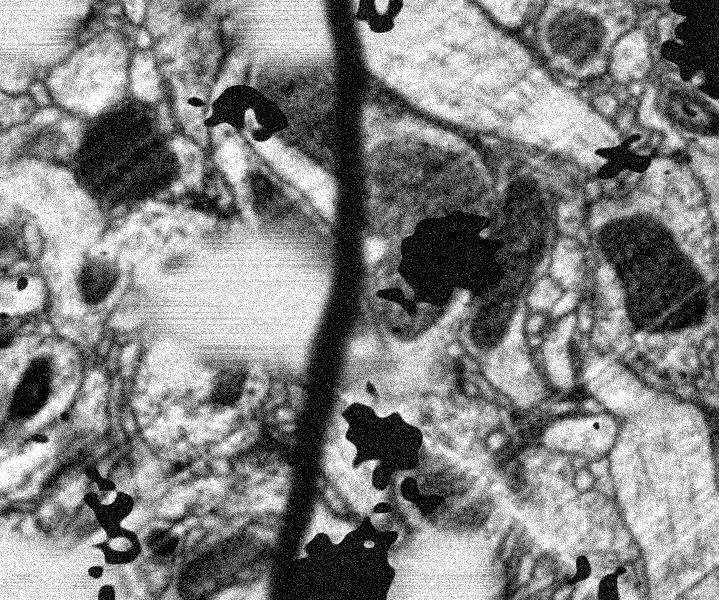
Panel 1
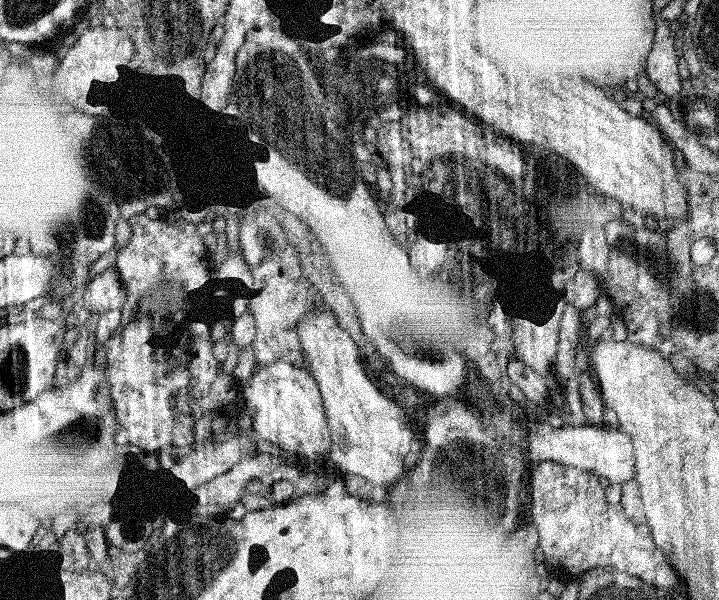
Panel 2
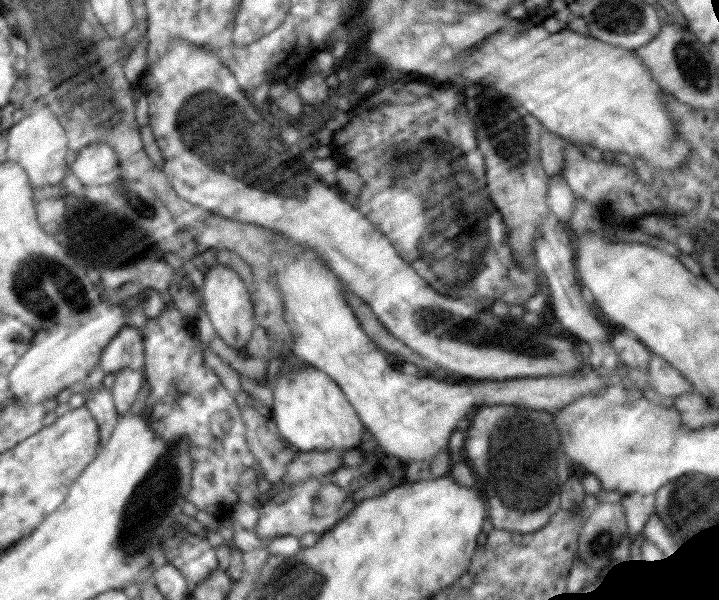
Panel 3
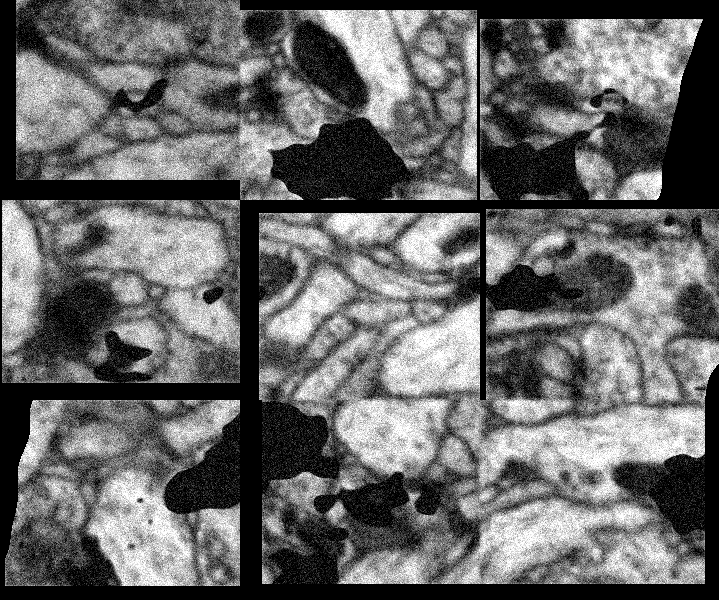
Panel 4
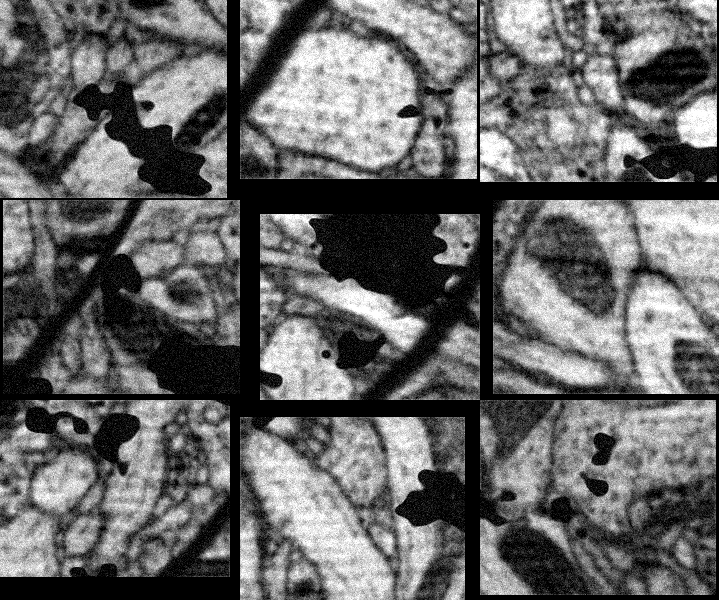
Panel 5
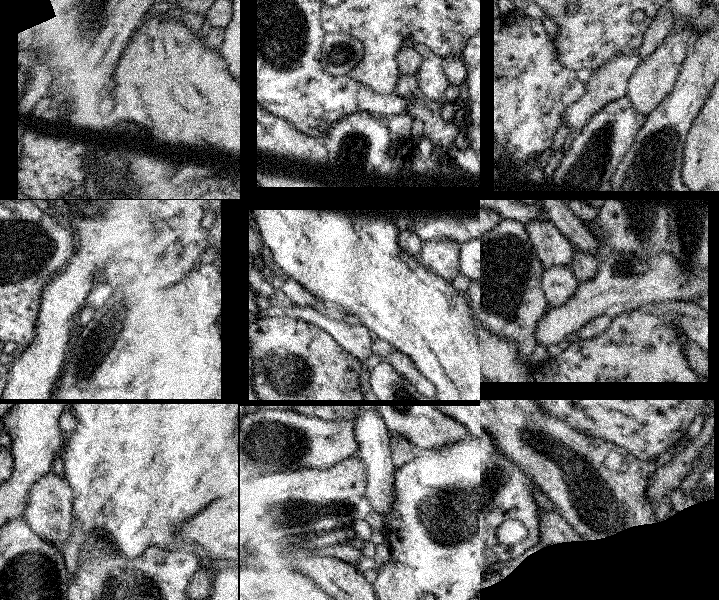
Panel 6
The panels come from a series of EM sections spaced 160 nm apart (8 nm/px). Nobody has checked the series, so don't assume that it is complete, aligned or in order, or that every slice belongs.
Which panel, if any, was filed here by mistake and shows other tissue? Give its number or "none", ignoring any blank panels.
6

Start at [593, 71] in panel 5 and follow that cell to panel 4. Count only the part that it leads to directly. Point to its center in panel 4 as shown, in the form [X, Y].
[128, 290]

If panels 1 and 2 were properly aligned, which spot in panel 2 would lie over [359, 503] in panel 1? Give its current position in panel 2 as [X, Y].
[381, 498]

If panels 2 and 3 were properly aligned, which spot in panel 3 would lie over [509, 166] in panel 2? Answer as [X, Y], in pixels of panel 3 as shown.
[460, 126]

